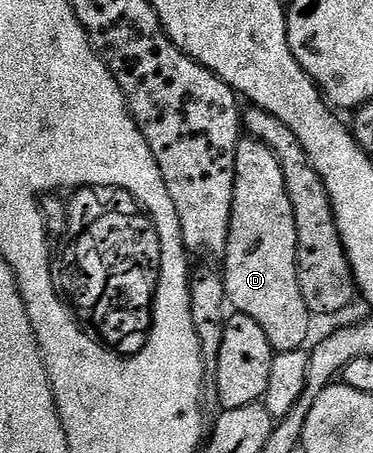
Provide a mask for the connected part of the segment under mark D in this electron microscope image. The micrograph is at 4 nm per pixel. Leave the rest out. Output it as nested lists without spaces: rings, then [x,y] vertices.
[[[244,137],[236,145],[234,173],[236,174],[236,180],[234,181],[234,205],[232,206],[232,216],[230,217],[230,237],[222,256],[222,262],[224,262],[224,267],[222,266],[224,288],[228,294],[231,310],[250,317],[253,321],[258,321],[258,325],[262,325],[262,330],[266,333],[266,341],[270,341],[273,352],[301,350],[305,346],[304,342],[307,341],[308,334],[312,331],[314,316],[312,310],[306,305],[306,297],[302,297],[302,285],[298,285],[298,225],[294,221],[294,209],[296,207],[290,205],[290,193],[286,189],[286,177],[282,173],[282,165],[278,161],[278,157],[274,157],[270,145],[266,145],[261,139]]]

